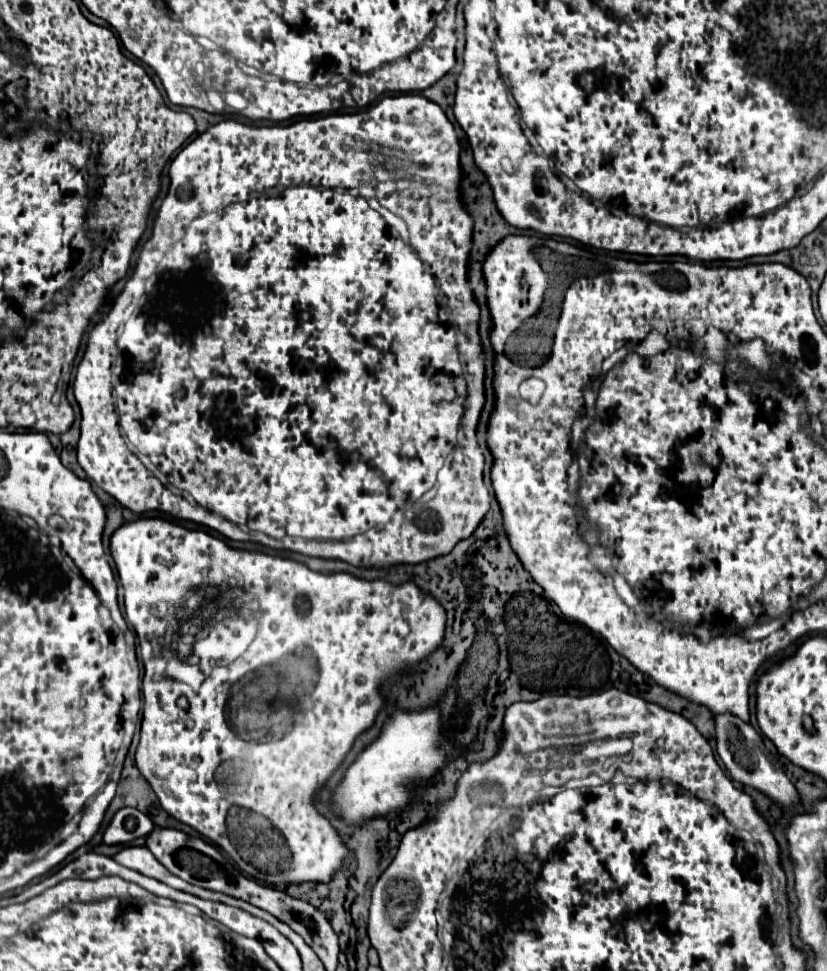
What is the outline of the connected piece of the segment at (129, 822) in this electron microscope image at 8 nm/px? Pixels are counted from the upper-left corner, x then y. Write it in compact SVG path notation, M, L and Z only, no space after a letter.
M123 807L109 821L109 825L103 833L103 841L107 845L129 843L137 837L145 837L147 833L151 833L153 827L155 827L153 821L145 813L141 813L139 809L133 809L133 807Z

